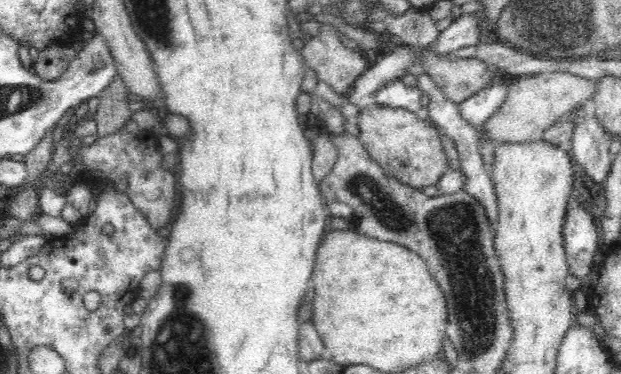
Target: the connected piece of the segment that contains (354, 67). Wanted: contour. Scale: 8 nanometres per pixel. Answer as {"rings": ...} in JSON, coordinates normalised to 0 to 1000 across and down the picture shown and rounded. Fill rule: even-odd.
{"rings":[[[519,61],[510,72],[506,104],[496,104],[481,118],[491,174],[509,190],[510,211],[528,225],[539,246],[557,254],[568,230],[570,217],[589,190],[594,176],[597,152],[580,136],[557,128],[548,102],[544,102],[541,80],[535,78],[535,67]]]}

